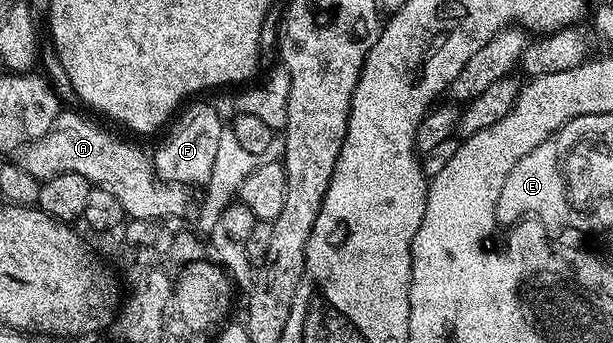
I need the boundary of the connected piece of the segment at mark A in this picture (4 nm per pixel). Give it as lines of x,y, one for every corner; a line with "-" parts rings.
67,108
55,118
50,131
41,136
36,142
29,142
26,146
19,147
17,151
17,164
29,172
29,176
38,178
52,178
61,172
77,172
77,176
85,176
95,186
104,186
117,200
121,200
121,208
128,219
146,218
150,220
162,220
166,214
183,214
187,210
188,187
176,182
163,182
155,174
155,163
152,155
147,154
139,146
134,146
131,142
126,142
123,138
118,138
115,134
110,134
107,130
102,130
95,122
90,122
87,118
82,118
77,111

